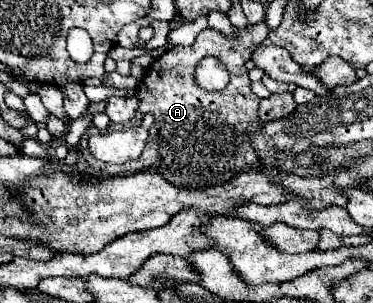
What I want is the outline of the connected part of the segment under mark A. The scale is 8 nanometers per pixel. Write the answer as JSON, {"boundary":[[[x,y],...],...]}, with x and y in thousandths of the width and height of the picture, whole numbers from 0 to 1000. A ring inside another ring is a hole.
{"boundary":[[[702,69],[692,83],[633,89],[633,122],[611,125],[579,96],[547,96],[525,142],[509,155],[466,155],[445,168],[434,188],[413,195],[402,228],[391,234],[375,281],[386,281],[386,333],[408,340],[413,413],[402,419],[402,452],[391,465],[381,518],[370,518],[370,551],[338,545],[290,545],[263,531],[241,492],[236,459],[263,446],[257,419],[241,419],[214,459],[214,505],[236,531],[236,545],[268,571],[290,578],[349,578],[365,564],[424,558],[440,591],[483,617],[558,617],[617,597],[654,551],[686,551],[692,518],[676,492],[665,432],[692,426],[692,340],[697,320],[676,307],[665,228],[654,208],[670,195],[670,142],[708,135],[718,122],[718,76]],[[552,182],[592,185],[592,205],[617,241],[617,274],[595,300],[552,300],[525,281],[520,234],[536,195]]]}

